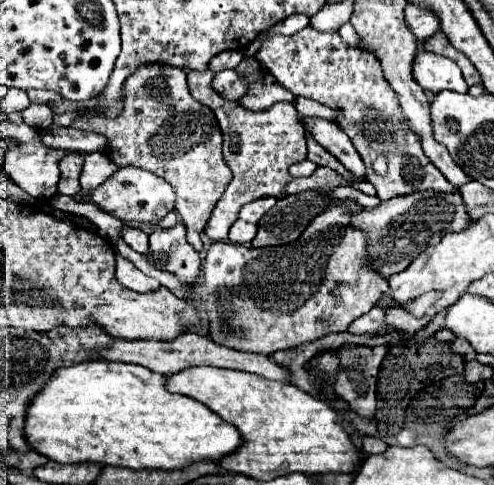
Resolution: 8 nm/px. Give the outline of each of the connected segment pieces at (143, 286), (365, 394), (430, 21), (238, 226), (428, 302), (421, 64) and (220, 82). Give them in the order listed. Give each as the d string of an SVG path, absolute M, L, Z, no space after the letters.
M116 255L116 271L115 277L123 287L137 291L137 293L147 293L147 291L155 291L159 287L159 283L147 275L143 275L129 259L123 259L122 256Z
M345 345L337 349L337 355L341 359L339 371L337 371L337 381L333 383L335 393L351 405L351 409L363 417L363 419L373 419L375 409L377 409L377 399L375 399L375 383L377 383L377 373L379 365L387 353L385 345L379 347L363 347L363 345Z
M409 5L405 7L405 25L411 29L417 43L423 43L439 29L439 19L431 11L425 11L423 7Z
M235 221L231 231L229 231L229 241L231 243L241 243L241 245L249 245L253 241L257 233L257 225L253 223L247 223L247 221Z
M425 293L425 295L421 295L419 299L407 303L405 309L407 309L407 311L413 311L413 315L421 317L421 315L425 315L425 313L429 311L429 307L435 303L435 299L437 299L437 293Z
M419 51L413 59L413 79L421 87L425 87L431 93L451 89L457 93L467 93L467 85L463 81L461 69L457 67L455 61L449 57L429 53L429 51Z
M225 69L215 73L211 87L227 101L237 101L241 99L241 95L245 95L245 83L241 83L241 77L235 73L235 69Z

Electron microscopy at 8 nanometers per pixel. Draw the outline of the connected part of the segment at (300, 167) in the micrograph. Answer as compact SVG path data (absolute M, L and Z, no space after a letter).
M305 159L305 161L301 161L301 163L293 163L293 165L289 167L289 175L291 175L291 177L309 177L309 175L315 173L315 169L317 169L317 165L315 165L315 163L309 163L309 161Z

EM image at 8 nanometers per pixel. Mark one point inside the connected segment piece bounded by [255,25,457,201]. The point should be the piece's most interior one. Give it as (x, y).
(321, 66)

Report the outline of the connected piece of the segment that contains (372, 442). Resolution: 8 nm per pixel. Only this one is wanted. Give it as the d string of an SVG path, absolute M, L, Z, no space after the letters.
M365 435L362 439L362 450L365 455L384 453L389 447L380 439Z

